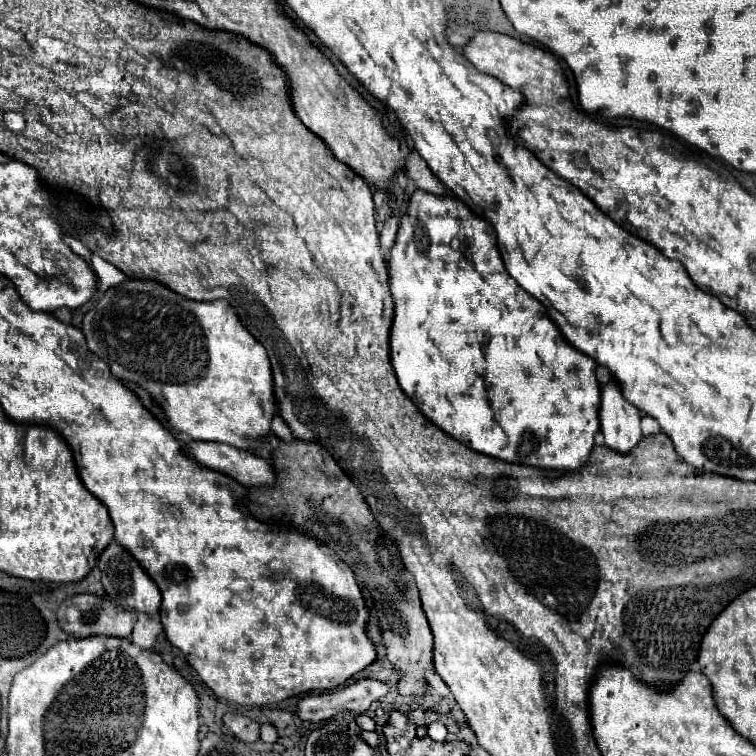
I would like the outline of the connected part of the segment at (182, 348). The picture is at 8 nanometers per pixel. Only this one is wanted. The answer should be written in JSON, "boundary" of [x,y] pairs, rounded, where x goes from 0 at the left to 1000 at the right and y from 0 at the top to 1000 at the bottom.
{"boundary":[[[168,368],[165,373],[147,378],[134,389],[126,405],[110,418],[107,437],[112,442],[115,460],[142,479],[155,503],[176,505],[194,516],[197,524],[216,540],[224,563],[255,579],[239,590],[245,603],[274,619],[295,624],[319,640],[361,638],[356,614],[348,606],[324,598],[337,587],[337,582],[358,577],[356,558],[366,545],[358,481],[351,460],[316,426],[313,413],[308,405],[303,405],[303,399],[258,399],[239,394],[205,370]]]}

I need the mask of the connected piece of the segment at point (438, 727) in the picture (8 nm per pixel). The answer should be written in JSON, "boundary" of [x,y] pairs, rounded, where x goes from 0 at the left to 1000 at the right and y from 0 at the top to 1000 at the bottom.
{"boundary":[[[573,955],[565,960],[567,963],[567,974],[575,979],[575,981],[589,981],[589,974],[591,974],[591,963],[586,955]]]}

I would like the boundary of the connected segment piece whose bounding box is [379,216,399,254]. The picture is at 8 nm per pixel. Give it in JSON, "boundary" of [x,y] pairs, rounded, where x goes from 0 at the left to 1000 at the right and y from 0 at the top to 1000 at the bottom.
{"boundary":[[[517,286],[517,288],[512,288],[509,294],[507,294],[507,302],[504,302],[504,325],[507,325],[507,331],[509,331],[509,336],[517,331],[517,325],[520,325],[520,320],[522,320],[522,310],[525,310],[525,296],[528,296],[528,291],[522,288],[522,286]]]}

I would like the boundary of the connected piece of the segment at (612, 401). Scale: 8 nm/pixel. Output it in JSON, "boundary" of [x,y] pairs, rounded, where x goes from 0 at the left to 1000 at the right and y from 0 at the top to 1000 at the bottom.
{"boundary":[[[813,500],[795,511],[792,558],[795,571],[800,577],[800,590],[821,601],[829,601],[835,593],[840,593],[851,579],[845,556],[848,545],[824,526],[821,511]]]}

